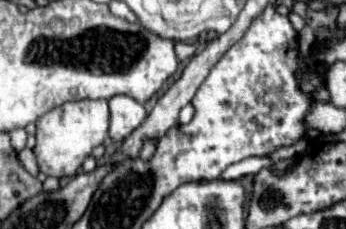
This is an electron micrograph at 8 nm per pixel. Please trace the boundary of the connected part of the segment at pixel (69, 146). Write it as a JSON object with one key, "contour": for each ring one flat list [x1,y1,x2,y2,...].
{"contour":[[80,99,68,101,60,107,50,109,36,121,36,147,34,153,38,157,40,171,52,177,72,177,82,167,82,161,92,153,94,147,102,145,108,135,110,111,104,99]]}

